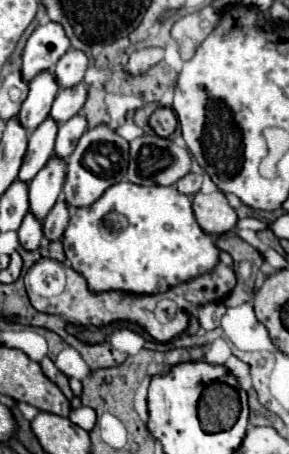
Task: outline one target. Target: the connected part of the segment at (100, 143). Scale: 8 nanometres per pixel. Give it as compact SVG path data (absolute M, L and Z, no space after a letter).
M106 124L88 130L76 144L72 156L66 160L66 182L64 182L66 204L70 208L92 206L110 186L126 180L126 168L128 168L128 142L116 136L116 132Z

